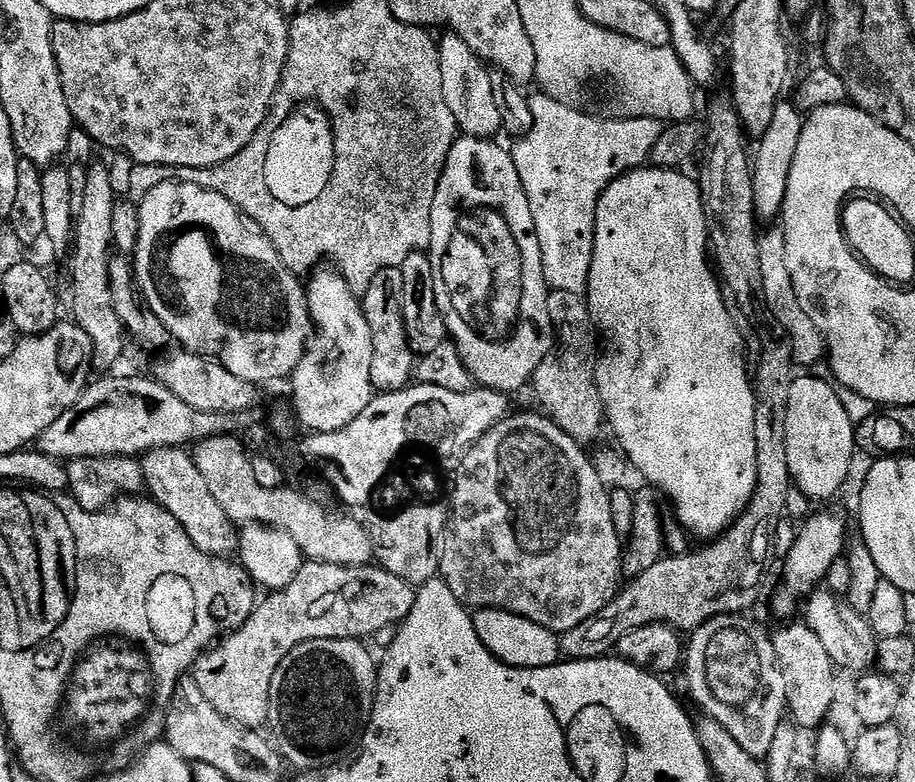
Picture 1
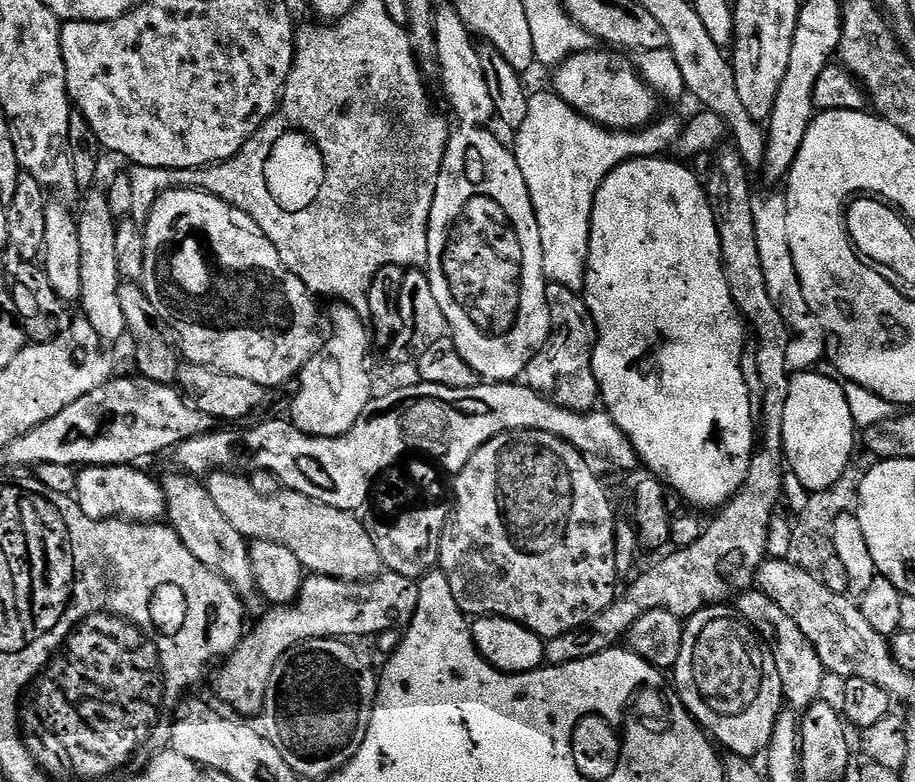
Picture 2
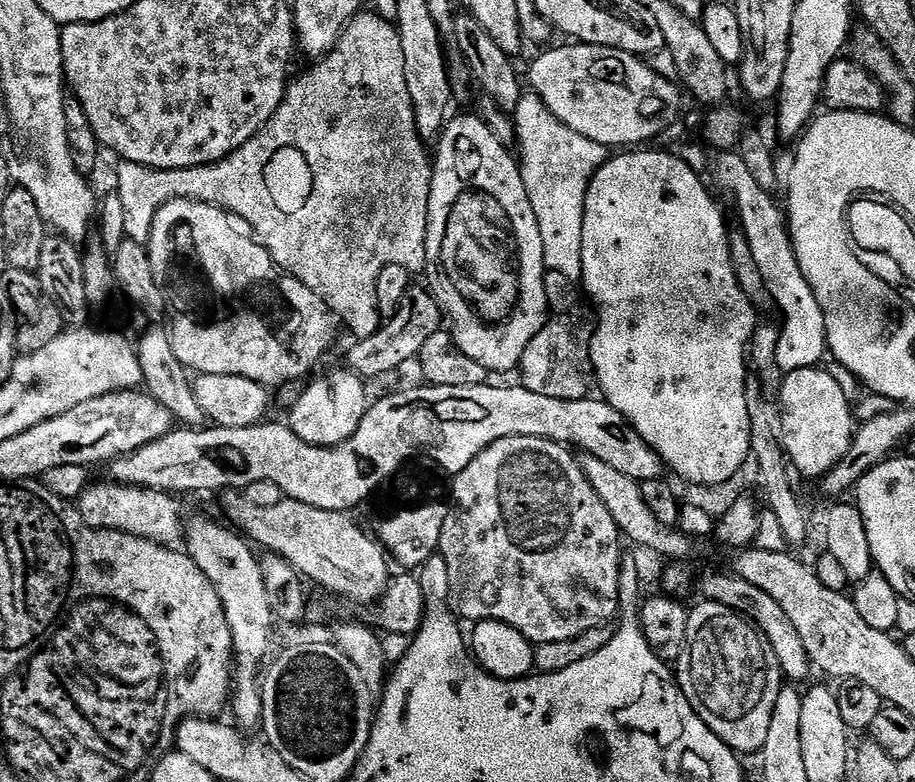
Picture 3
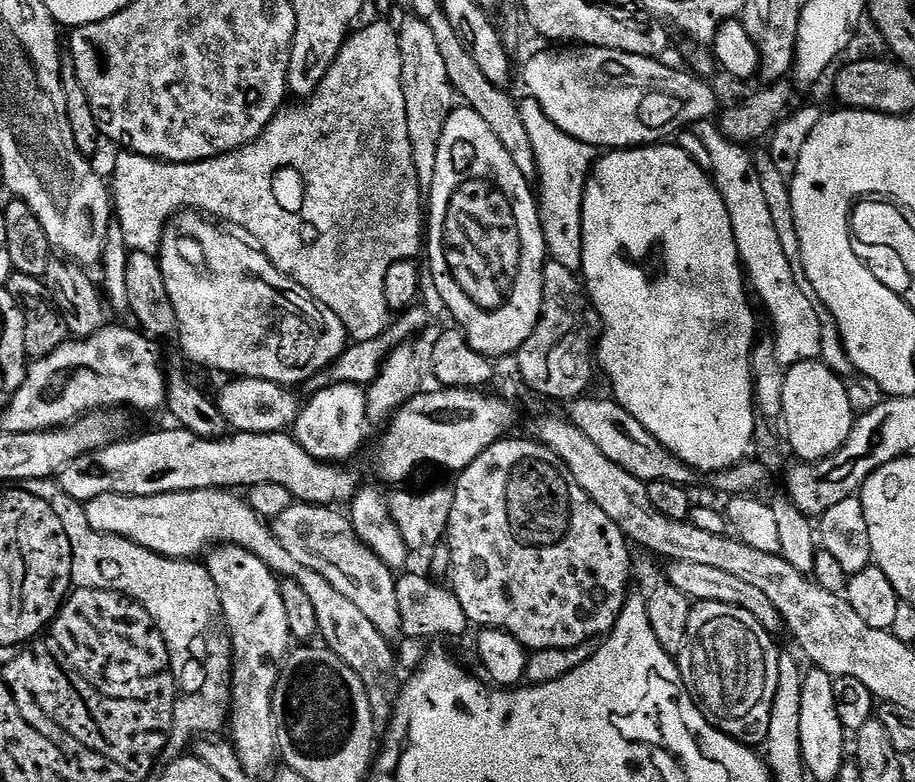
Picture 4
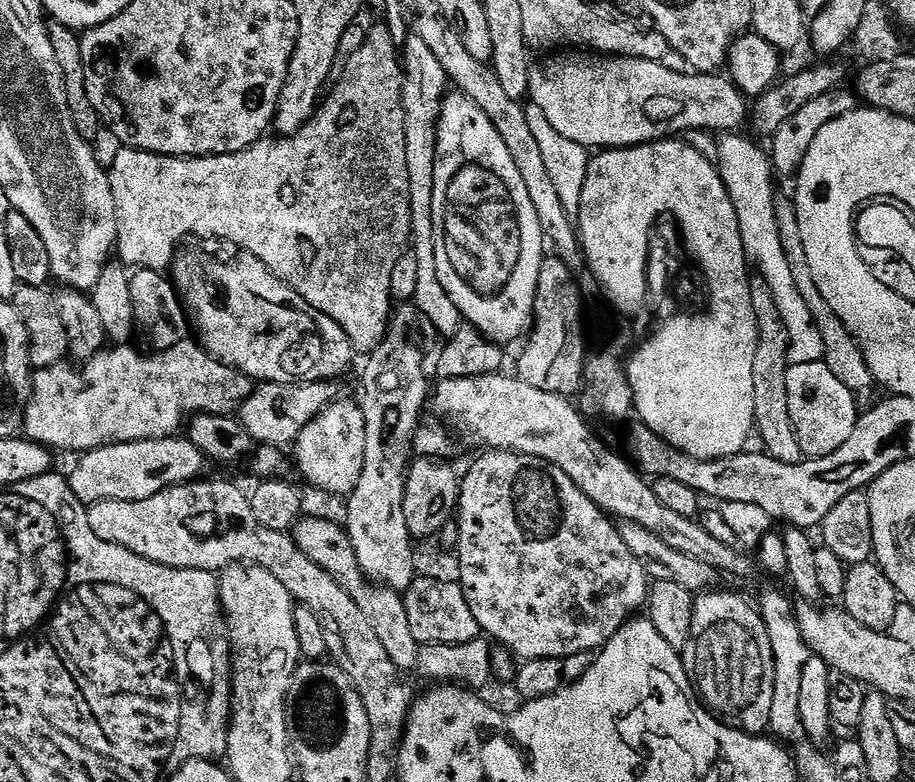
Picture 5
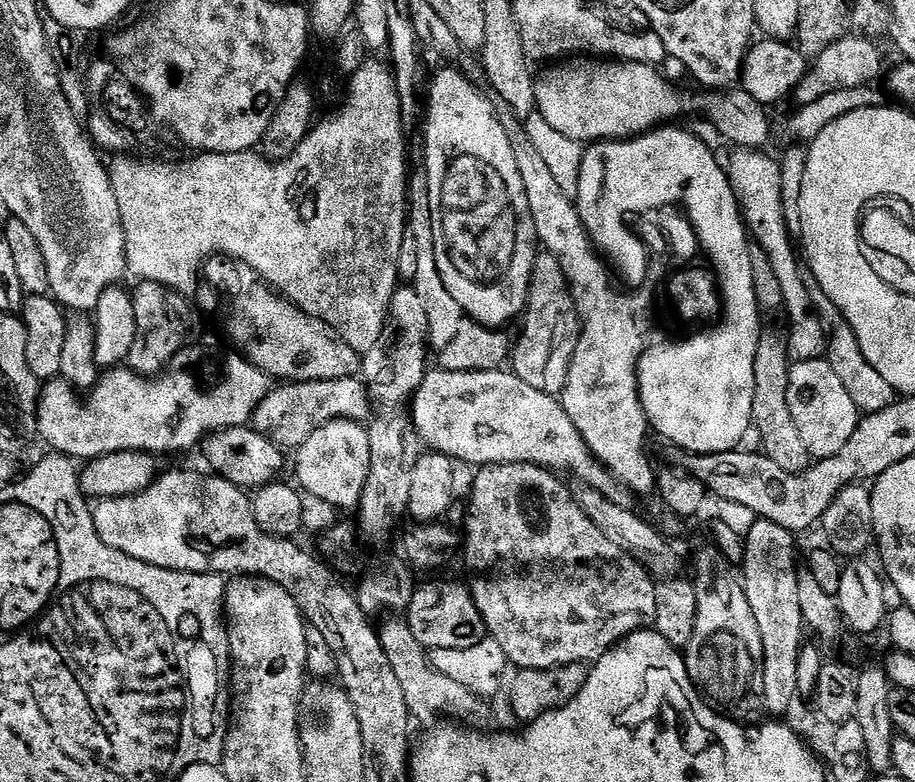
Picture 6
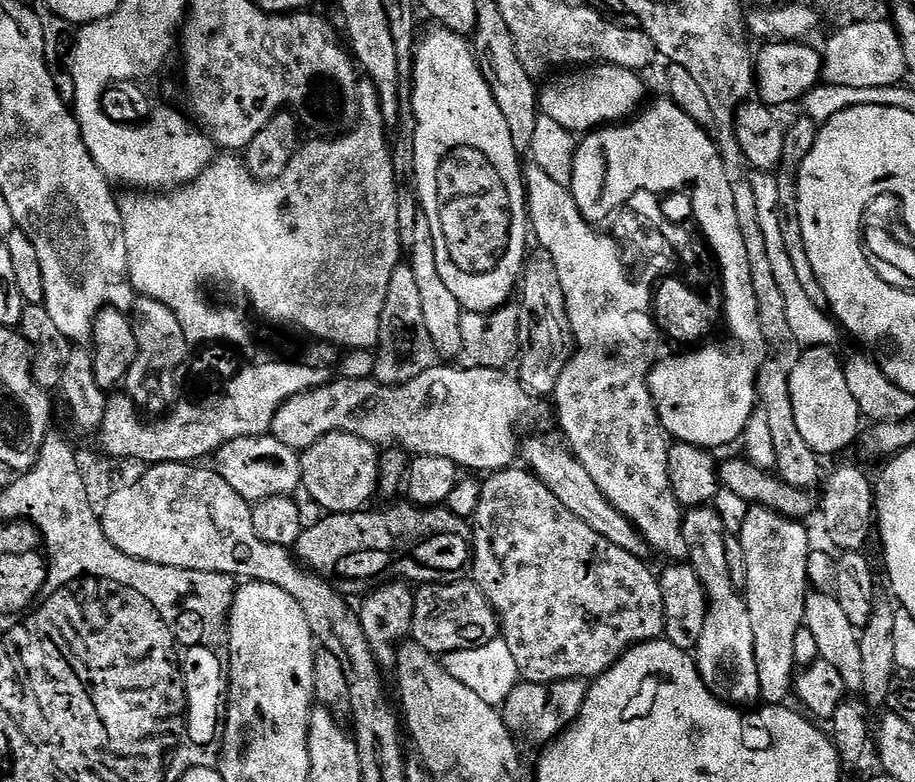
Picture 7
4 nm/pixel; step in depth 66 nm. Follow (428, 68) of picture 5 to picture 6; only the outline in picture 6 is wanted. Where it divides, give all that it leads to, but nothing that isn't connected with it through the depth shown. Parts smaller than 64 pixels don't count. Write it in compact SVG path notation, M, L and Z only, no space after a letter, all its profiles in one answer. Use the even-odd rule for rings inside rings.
M413 175L408 190L408 222L410 235L414 242L418 242L418 274L414 281L414 287L419 301L426 312L428 323L428 342L433 349L439 350L450 346L450 341L456 337L457 331L465 320L462 306L454 302L450 290L442 282L442 274L438 274L438 258L434 254L434 222L432 221L432 194L428 187L428 176Z

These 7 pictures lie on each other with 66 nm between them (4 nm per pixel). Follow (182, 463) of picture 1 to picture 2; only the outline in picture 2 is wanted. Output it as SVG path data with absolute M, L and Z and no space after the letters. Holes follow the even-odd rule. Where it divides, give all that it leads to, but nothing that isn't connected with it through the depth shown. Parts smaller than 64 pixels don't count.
M175 475L162 480L164 507L170 527L178 534L178 538L182 538L186 550L190 550L190 554L202 562L202 566L217 572L241 597L253 595L256 579L248 553L249 541L238 534L230 522L226 522L226 518L218 511L218 506L214 506L214 498L210 498L207 487L197 477Z

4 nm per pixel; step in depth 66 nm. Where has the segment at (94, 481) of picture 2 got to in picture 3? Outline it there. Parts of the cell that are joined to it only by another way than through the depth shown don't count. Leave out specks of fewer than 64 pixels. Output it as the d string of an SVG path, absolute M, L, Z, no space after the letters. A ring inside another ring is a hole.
M89 483L88 489L80 495L78 507L82 518L91 528L102 528L106 532L125 532L134 534L138 538L153 540L155 544L179 545L182 540L182 524L180 528L180 504L175 495L166 492L156 492L153 488L135 488L132 484L108 484Z

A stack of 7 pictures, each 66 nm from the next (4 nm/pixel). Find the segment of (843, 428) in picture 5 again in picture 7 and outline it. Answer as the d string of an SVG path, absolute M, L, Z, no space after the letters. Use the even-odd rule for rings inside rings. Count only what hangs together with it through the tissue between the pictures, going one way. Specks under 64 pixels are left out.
M805 348L799 353L790 374L790 402L794 402L794 422L806 446L821 458L844 452L856 440L862 417L849 387L842 360L829 348Z

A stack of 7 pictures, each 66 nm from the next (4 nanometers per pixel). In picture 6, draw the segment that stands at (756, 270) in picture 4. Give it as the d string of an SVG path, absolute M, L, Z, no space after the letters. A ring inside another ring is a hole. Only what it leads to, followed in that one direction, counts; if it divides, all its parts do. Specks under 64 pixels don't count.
M736 148L732 150L724 169L728 182L740 206L745 227L772 263L772 269L779 280L780 291L784 296L784 310L790 316L788 325L788 354L794 362L821 359L827 351L828 336L823 321L806 312L804 290L798 276L797 264L790 248L790 233L784 216L784 202L781 198L781 170L779 163L757 149Z

